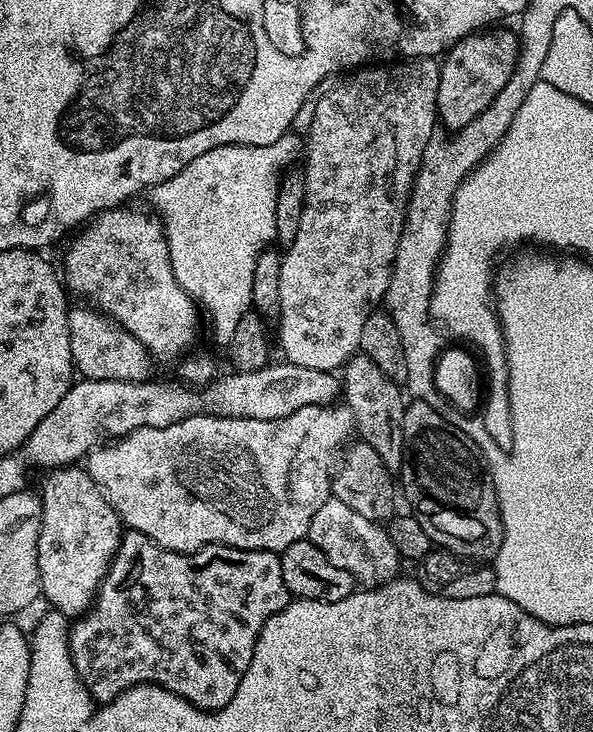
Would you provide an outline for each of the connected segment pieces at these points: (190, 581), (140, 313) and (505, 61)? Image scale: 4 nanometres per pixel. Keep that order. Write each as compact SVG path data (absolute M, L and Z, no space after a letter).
M125 531L120 538L120 545L116 556L96 591L94 606L82 616L75 617L68 633L68 645L74 666L78 670L81 682L91 694L93 701L101 705L108 704L118 694L136 684L160 684L166 690L186 698L196 708L203 708L205 712L217 712L238 690L238 682L242 682L242 674L246 674L246 666L250 666L250 658L254 658L254 646L258 642L258 634L262 626L278 610L282 610L290 599L286 582L282 582L282 562L275 552L266 550L246 550L245 548L231 548L225 544L208 544L199 548L197 552L171 552L168 548L159 548L146 534Z
M132 206L108 208L104 212L96 213L71 237L72 245L64 256L63 283L69 293L77 292L84 299L81 301L87 302L97 312L104 313L114 322L121 324L130 334L134 334L134 338L138 338L138 342L142 342L142 346L153 357L183 357L189 351L187 348L196 340L200 320L202 324L201 309L192 296L182 290L178 278L174 278L164 221L155 211L143 212L140 208L128 207Z
M492 26L462 37L440 60L436 114L439 123L445 124L448 130L466 127L490 107L506 82L510 82L510 74L514 74L514 66L520 57L520 38L515 31L512 33L504 27L508 26Z

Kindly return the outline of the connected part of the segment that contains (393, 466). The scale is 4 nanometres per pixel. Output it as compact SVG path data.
M357 354L342 369L342 400L350 411L359 439L372 447L382 458L388 471L399 473L404 461L404 409L406 396L401 385L395 384L369 356Z

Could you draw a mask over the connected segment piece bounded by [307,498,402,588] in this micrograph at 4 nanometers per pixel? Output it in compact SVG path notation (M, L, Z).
M329 498L314 514L308 527L307 539L311 540L334 566L346 570L356 579L357 585L364 588L377 588L387 580L397 579L396 572L402 565L402 557L394 546L387 527L383 523L364 518L358 510L350 510L346 502Z

